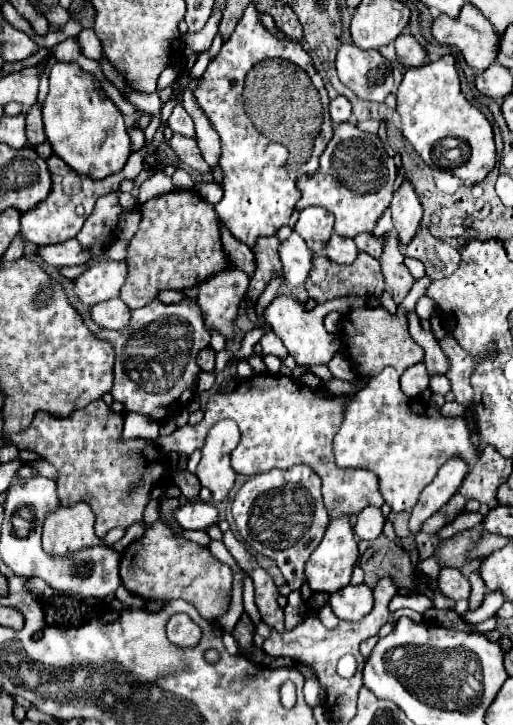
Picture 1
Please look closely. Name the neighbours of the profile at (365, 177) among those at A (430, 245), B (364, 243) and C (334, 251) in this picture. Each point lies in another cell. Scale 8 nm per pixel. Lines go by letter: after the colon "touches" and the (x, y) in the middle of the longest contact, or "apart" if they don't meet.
A: apart
B: touches (362, 232)
C: touches (343, 236)

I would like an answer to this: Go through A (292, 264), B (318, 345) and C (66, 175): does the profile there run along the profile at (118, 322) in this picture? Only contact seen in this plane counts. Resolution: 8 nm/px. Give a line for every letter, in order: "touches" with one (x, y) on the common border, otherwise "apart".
A: apart
B: apart
C: apart

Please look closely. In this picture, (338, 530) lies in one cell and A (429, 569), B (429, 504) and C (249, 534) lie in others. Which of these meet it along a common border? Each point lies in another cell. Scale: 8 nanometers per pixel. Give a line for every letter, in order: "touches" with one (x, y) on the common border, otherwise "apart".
A: apart
B: apart
C: touches (314, 549)

